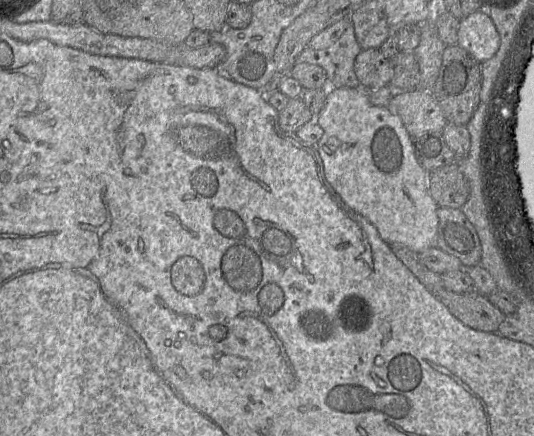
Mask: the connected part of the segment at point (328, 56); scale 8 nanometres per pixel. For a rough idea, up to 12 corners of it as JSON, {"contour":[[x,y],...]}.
{"contour":[[352,25],[324,49],[306,47],[296,63],[321,66],[322,89],[360,86],[354,72],[362,50]]}

